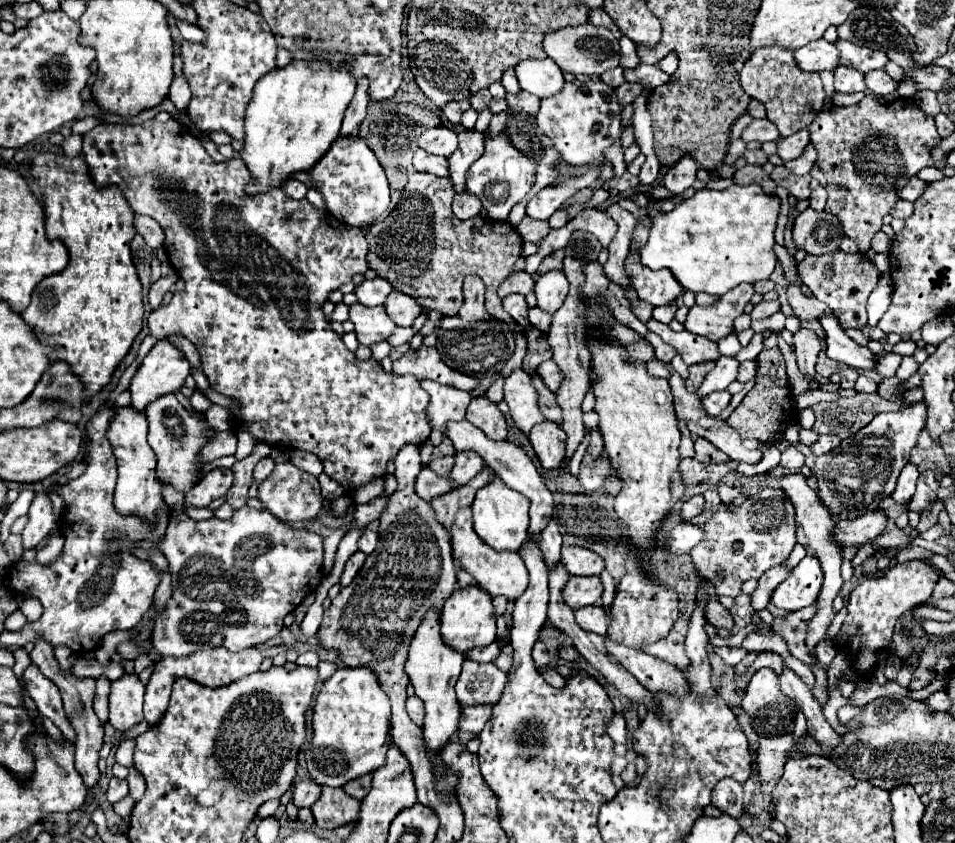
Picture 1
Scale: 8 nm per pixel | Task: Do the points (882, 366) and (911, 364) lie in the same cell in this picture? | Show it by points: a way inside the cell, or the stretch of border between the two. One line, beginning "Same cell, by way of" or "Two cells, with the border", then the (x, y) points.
Two cells, with the border (895, 376), (896, 372), (898, 371), (898, 368), (900, 367), (900, 364), (902, 363), (903, 357)

